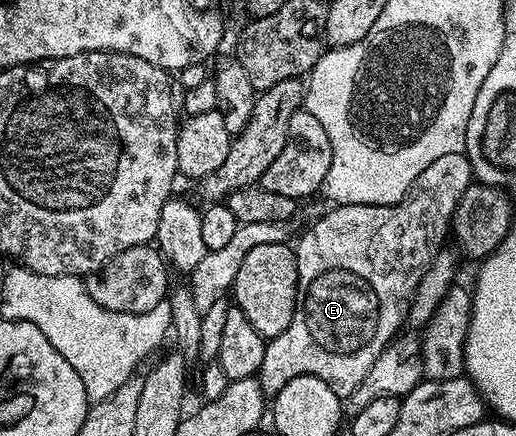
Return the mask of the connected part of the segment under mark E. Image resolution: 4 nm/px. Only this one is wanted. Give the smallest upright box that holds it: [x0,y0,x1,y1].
[258,152,473,398]

